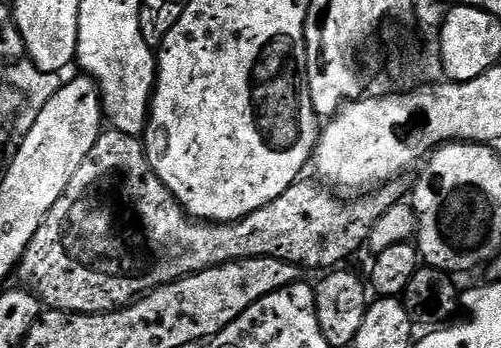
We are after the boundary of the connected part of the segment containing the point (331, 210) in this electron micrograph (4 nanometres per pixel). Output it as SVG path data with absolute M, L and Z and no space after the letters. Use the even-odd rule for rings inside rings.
M105 130L97 138L93 150L85 154L85 162L81 162L81 167L77 174L73 174L69 186L65 186L61 198L57 198L57 206L49 210L45 222L41 222L37 234L33 234L33 242L29 242L25 250L17 276L48 309L102 314L114 312L116 308L126 308L132 300L163 284L184 280L186 276L216 268L218 264L233 264L236 260L268 256L297 264L303 270L331 270L342 265L339 264L342 260L350 261L366 245L373 226L377 226L377 218L404 199L404 181L399 178L358 198L344 198L330 187L307 179L296 180L289 190L285 190L285 194L281 194L281 198L269 202L269 206L261 206L261 210L253 210L253 214L233 224L204 222L188 216L165 182L157 178L140 137Z

